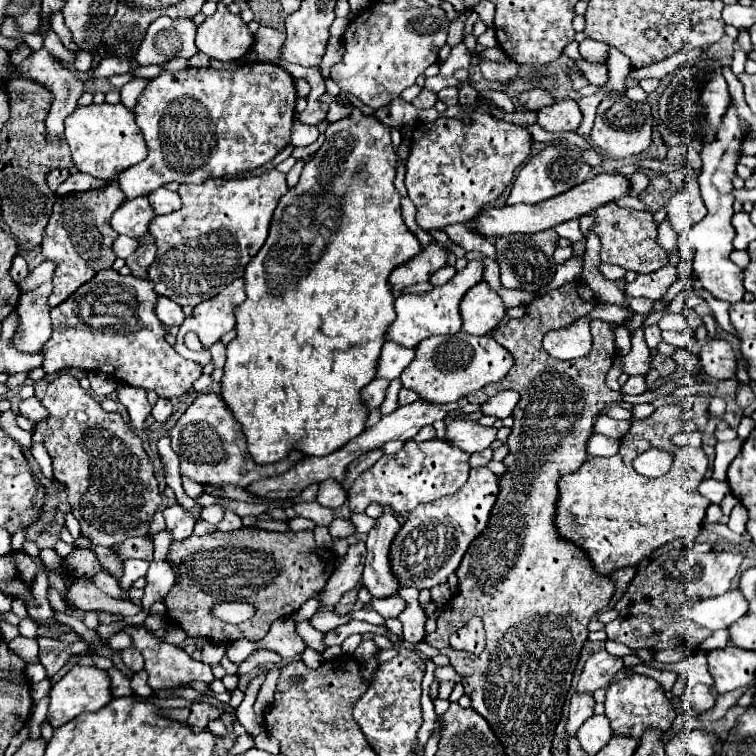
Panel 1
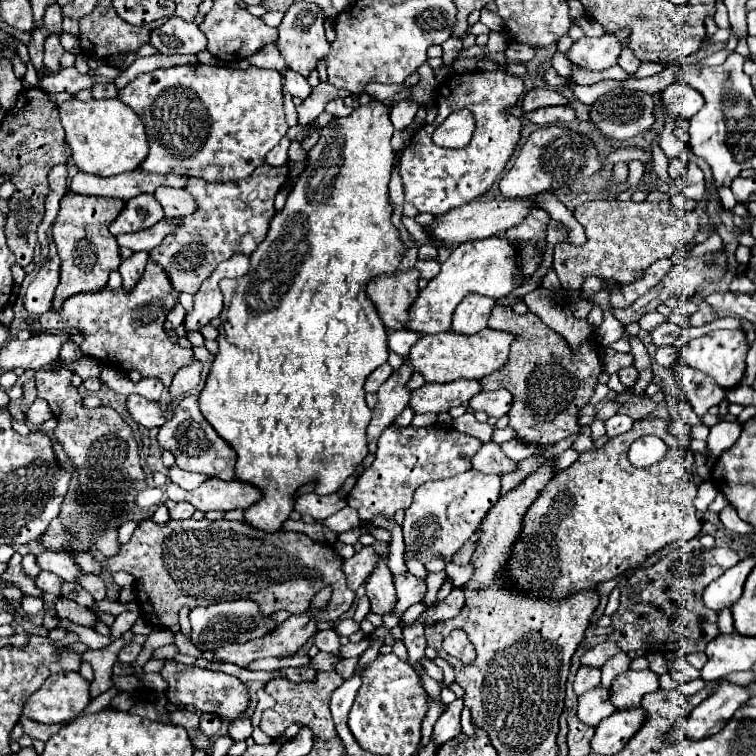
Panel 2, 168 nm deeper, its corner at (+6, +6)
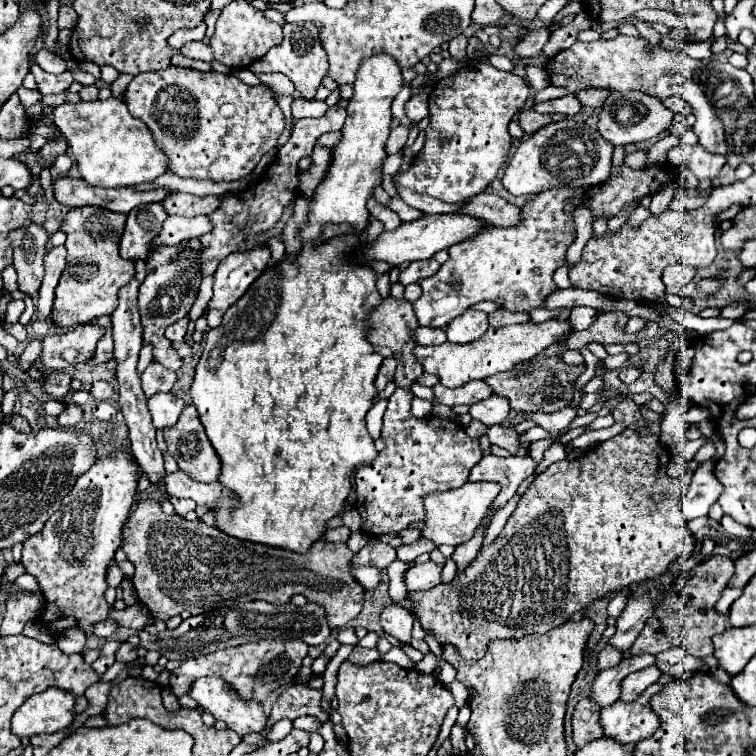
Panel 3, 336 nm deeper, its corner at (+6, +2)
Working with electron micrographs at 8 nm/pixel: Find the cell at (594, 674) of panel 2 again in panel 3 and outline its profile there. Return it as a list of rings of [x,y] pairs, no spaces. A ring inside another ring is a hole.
[[[605,646],[601,652],[599,652],[599,662],[597,662],[597,668],[599,670],[605,670],[605,668],[613,668],[621,662],[623,654],[619,650],[615,650],[615,646]]]

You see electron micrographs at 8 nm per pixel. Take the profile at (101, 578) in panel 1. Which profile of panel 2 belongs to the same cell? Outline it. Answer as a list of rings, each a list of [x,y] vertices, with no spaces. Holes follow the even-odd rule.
[[[43,552],[37,556],[37,562],[43,570],[53,572],[69,582],[75,582],[85,576],[83,568],[75,562],[75,558],[71,558],[69,552]]]

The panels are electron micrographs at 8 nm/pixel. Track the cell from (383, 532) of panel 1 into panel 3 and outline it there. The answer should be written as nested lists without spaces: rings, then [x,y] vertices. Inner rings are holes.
[[[395,602],[383,608],[381,612],[381,626],[387,634],[397,638],[401,644],[411,644],[411,630],[413,630],[413,616],[397,606]]]

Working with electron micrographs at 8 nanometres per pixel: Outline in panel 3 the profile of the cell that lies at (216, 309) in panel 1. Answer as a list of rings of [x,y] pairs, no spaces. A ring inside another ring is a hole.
[[[257,246],[253,250],[235,252],[223,258],[215,272],[215,284],[213,284],[213,298],[209,302],[209,310],[219,308],[227,310],[233,306],[247,288],[263,274],[263,270],[269,266],[271,260],[271,248],[269,246]]]

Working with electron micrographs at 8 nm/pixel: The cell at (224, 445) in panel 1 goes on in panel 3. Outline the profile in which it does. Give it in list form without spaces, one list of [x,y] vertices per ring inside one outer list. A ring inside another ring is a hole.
[[[189,404],[179,422],[165,432],[165,442],[169,454],[175,458],[179,468],[187,472],[193,480],[215,482],[221,470],[219,456],[207,440],[205,428],[197,418],[197,408]]]

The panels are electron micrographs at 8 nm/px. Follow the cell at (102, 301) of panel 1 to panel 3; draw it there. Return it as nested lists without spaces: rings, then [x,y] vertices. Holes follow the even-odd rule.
[[[187,238],[187,242],[181,242],[179,246],[159,246],[147,260],[147,278],[139,288],[143,342],[153,344],[155,360],[173,372],[181,368],[181,358],[173,348],[173,344],[165,338],[165,328],[187,316],[199,294],[201,278],[199,278],[199,258],[195,258],[195,250],[199,250],[199,238]]]

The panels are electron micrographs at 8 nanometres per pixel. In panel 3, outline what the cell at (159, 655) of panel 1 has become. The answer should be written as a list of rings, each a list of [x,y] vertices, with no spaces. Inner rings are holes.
[[[199,678],[195,680],[189,696],[193,696],[207,712],[217,720],[223,720],[227,728],[239,736],[251,732],[263,732],[267,728],[267,716],[259,702],[245,702],[231,694],[231,688],[221,678]]]

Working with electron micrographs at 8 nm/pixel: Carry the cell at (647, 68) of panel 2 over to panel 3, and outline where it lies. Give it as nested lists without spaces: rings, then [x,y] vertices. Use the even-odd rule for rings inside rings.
[[[640,22],[636,24],[636,28],[640,35],[649,42],[649,46],[658,44],[661,40],[660,34],[654,30],[648,23]]]

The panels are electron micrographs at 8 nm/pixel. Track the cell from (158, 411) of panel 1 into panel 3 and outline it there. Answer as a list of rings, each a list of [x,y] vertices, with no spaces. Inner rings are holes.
[[[155,360],[141,374],[143,392],[147,394],[147,398],[151,398],[157,392],[171,392],[175,380],[177,380],[177,374],[167,370],[165,366],[159,366],[159,362]]]

